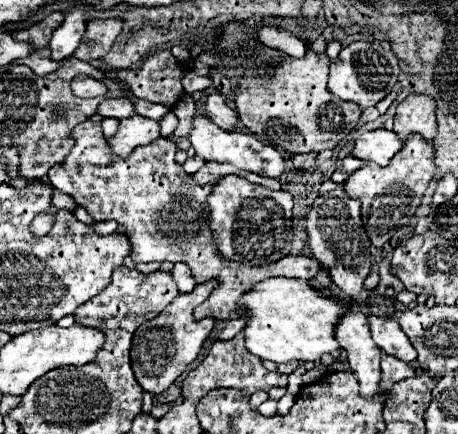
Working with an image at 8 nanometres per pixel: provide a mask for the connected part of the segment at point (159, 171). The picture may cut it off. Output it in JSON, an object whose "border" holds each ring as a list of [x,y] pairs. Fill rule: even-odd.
{"border":[[[94,114],[90,120],[78,124],[72,130],[72,152],[64,158],[62,164],[56,164],[48,172],[48,178],[54,188],[72,196],[74,202],[86,208],[96,220],[116,220],[118,224],[126,226],[132,244],[130,256],[134,262],[186,262],[192,268],[192,274],[198,280],[198,284],[216,280],[218,286],[214,288],[212,296],[208,296],[208,300],[194,310],[196,320],[232,320],[242,316],[242,308],[236,308],[240,296],[266,278],[284,276],[312,280],[316,276],[320,264],[314,258],[306,258],[302,254],[286,256],[274,264],[258,268],[226,260],[218,252],[212,238],[212,230],[208,226],[210,206],[206,198],[212,194],[214,182],[200,184],[198,188],[198,184],[194,184],[190,176],[182,170],[182,166],[174,160],[178,148],[168,138],[158,138],[154,144],[136,148],[130,154],[130,160],[118,160],[104,168],[88,164],[84,156],[86,146],[104,144],[100,122],[102,118]]]}

